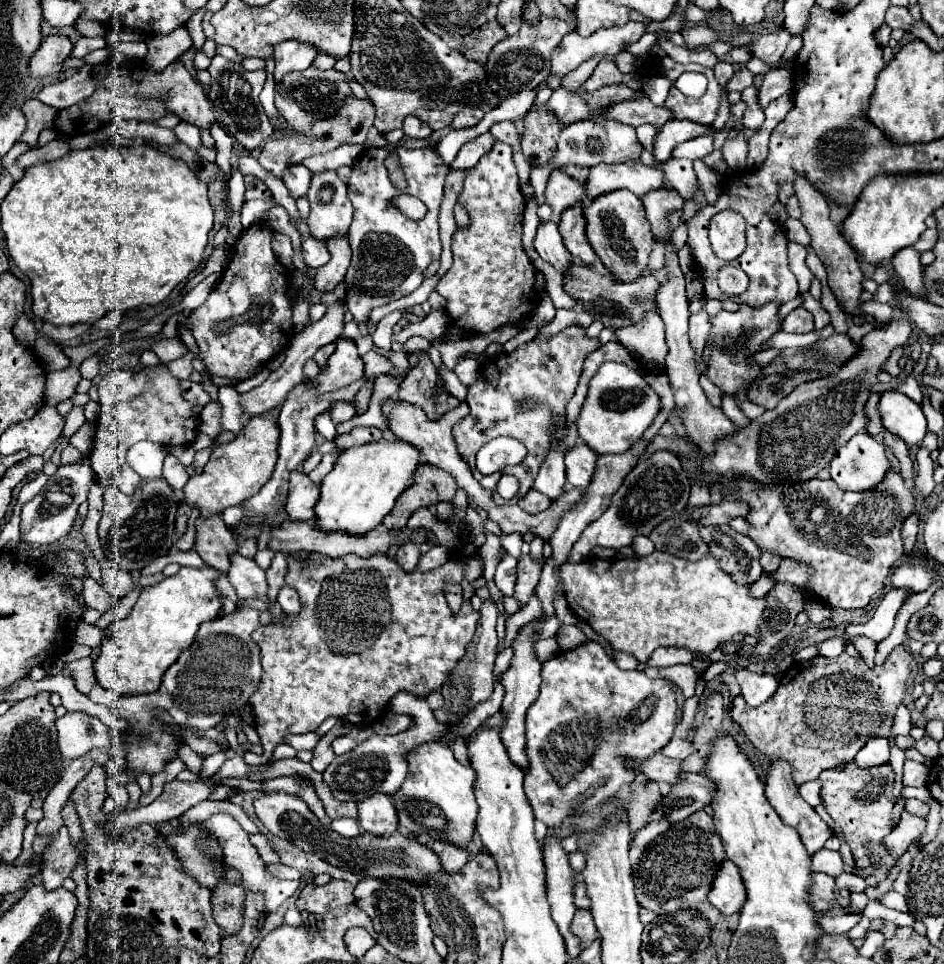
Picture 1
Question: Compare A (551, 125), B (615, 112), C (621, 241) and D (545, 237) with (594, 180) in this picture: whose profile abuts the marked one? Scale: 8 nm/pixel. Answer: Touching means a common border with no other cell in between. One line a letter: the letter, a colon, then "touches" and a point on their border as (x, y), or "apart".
A: apart
B: apart
C: touches (614, 191)
D: apart

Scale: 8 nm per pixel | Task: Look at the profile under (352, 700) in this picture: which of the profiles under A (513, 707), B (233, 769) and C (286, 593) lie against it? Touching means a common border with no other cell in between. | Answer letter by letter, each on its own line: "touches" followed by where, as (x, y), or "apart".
A: apart
B: touches (248, 763)
C: touches (298, 598)

